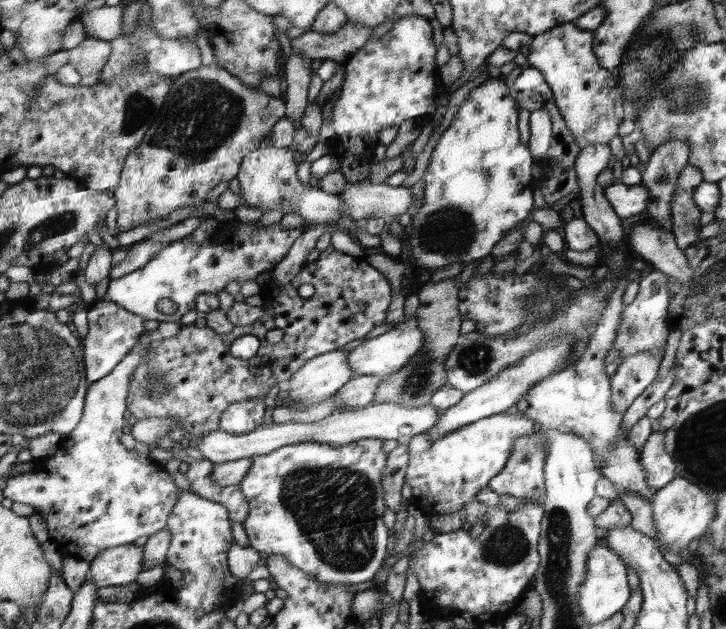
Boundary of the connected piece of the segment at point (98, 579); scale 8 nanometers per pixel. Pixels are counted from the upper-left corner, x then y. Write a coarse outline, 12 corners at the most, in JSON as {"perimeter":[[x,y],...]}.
{"perimeter":[[142,547],[104,550],[89,564],[98,588],[129,585]]}

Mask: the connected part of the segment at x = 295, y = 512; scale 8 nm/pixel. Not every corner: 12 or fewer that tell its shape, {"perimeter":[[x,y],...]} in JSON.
{"perimeter":[[380,439],[287,444],[239,489],[249,548],[320,584],[388,556]]}

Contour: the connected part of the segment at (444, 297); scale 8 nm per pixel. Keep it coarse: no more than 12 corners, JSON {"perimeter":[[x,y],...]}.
{"perimeter":[[455,277],[424,283],[423,350],[381,379],[374,403],[416,408],[447,382],[461,339]]}

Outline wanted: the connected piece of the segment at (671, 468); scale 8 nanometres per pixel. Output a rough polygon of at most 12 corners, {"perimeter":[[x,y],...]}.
{"perimeter":[[665,434],[648,437],[641,451],[645,479],[657,491],[677,476]]}

